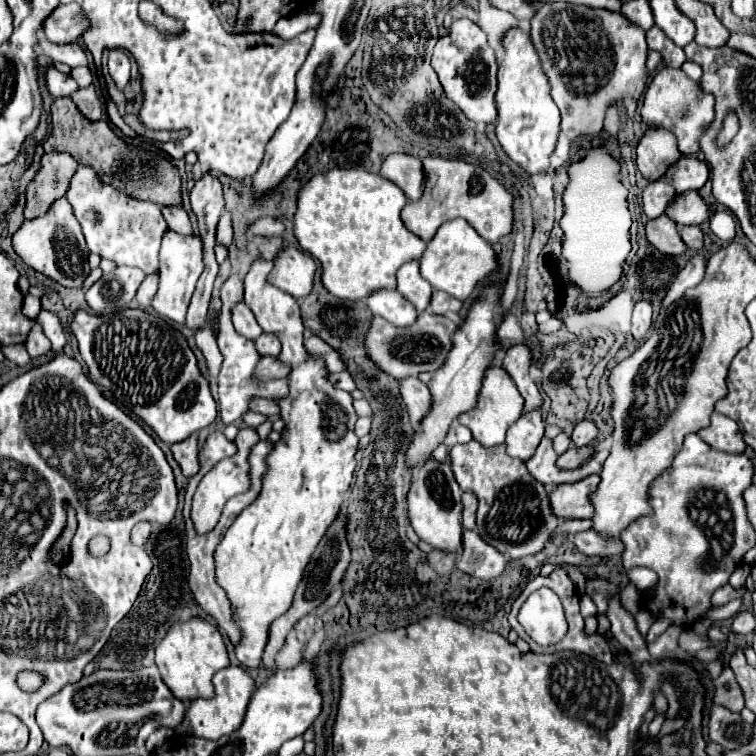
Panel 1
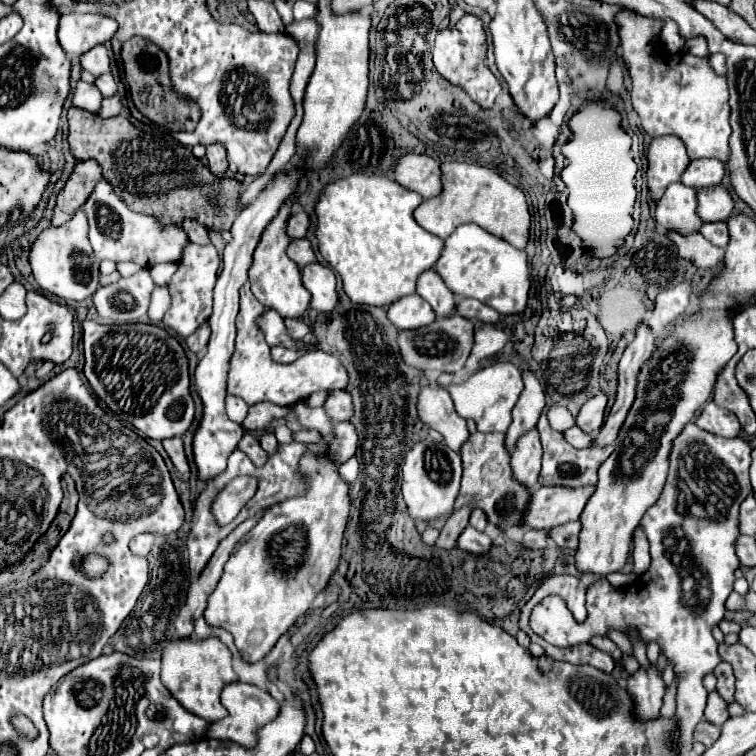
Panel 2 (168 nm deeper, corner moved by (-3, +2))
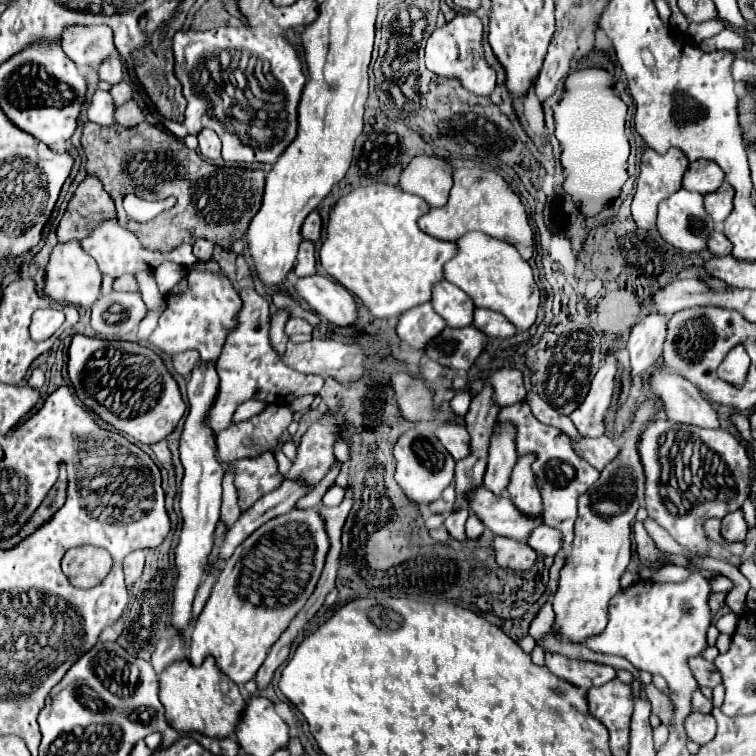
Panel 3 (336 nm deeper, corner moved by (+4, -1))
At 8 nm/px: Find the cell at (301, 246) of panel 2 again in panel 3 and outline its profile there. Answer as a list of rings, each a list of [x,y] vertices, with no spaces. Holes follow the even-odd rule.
[[[302,241],[300,243],[294,273],[296,273],[296,277],[306,277],[306,275],[316,273],[316,255],[314,255],[314,243],[312,241]]]

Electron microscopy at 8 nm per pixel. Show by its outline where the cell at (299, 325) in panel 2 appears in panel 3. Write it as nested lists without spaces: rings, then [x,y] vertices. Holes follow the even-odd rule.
[[[290,317],[286,323],[286,335],[294,335],[294,333],[312,333],[312,325],[306,319]]]

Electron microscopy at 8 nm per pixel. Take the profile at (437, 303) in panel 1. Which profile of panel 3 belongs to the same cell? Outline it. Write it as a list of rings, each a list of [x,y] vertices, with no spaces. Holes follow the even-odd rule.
[[[480,307],[474,309],[472,325],[488,337],[506,339],[506,337],[512,337],[516,333],[516,327],[504,315],[496,313],[496,311],[490,311],[490,309],[480,309]]]

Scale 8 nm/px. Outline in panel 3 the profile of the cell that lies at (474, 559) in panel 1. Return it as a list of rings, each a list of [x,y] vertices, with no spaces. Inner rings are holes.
[[[460,507],[446,517],[444,527],[446,527],[446,531],[450,533],[452,539],[456,539],[456,541],[466,541],[468,539],[466,531],[464,531],[466,519],[468,519],[468,507]]]

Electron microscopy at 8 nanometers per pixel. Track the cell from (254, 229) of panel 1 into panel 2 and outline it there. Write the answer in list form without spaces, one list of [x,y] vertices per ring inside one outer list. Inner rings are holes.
[[[301,210],[301,212],[297,212],[297,214],[293,214],[289,218],[287,232],[289,232],[291,238],[305,238],[309,226],[311,226],[311,218],[309,218],[309,214],[305,210]]]

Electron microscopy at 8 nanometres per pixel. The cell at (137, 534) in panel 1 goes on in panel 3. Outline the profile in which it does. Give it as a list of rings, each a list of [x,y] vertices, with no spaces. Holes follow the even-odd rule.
[[[142,549],[136,553],[130,553],[124,559],[124,575],[126,575],[128,585],[132,585],[142,575],[142,567],[144,567],[144,551]]]

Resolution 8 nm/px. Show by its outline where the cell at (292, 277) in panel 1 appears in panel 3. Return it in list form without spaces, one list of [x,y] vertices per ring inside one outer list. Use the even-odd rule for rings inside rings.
[[[320,273],[300,277],[294,285],[298,299],[306,301],[308,307],[322,319],[334,325],[350,325],[356,319],[354,297],[334,279]]]

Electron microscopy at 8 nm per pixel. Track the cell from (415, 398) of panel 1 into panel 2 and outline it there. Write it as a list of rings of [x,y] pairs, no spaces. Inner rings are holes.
[[[425,386],[419,394],[417,408],[419,408],[421,420],[429,428],[437,430],[445,438],[451,450],[459,452],[465,440],[469,438],[469,430],[465,420],[457,416],[449,392],[441,386]]]

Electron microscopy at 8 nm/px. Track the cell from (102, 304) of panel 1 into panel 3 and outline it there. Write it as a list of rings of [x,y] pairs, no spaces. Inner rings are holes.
[[[112,291],[92,305],[92,329],[106,339],[122,339],[146,315],[146,303],[138,291]]]

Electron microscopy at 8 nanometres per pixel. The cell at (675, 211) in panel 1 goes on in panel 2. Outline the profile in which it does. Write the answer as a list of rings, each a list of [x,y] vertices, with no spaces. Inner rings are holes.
[[[709,186],[699,190],[699,206],[697,214],[703,222],[727,220],[733,212],[733,194],[725,186]]]

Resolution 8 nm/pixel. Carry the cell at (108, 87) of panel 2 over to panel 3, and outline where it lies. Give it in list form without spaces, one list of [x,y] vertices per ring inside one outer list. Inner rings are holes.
[[[120,81],[116,85],[110,87],[110,95],[114,99],[114,103],[126,103],[128,99],[132,99],[132,83],[130,81]]]

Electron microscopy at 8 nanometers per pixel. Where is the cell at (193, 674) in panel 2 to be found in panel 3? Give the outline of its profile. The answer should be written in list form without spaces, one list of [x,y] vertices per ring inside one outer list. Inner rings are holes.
[[[206,657],[200,667],[194,667],[188,659],[174,661],[158,675],[158,681],[160,701],[166,707],[168,723],[176,731],[200,731],[210,737],[228,737],[234,733],[238,715],[244,709],[244,697],[240,687],[218,669],[212,657]]]

